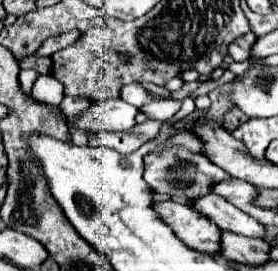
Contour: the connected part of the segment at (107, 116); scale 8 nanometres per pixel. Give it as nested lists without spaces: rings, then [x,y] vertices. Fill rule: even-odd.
[[[104,100],[104,102],[94,102],[88,112],[84,112],[76,126],[86,130],[88,134],[96,132],[122,132],[130,130],[136,124],[136,114],[138,108],[132,104],[126,104],[124,100]]]

